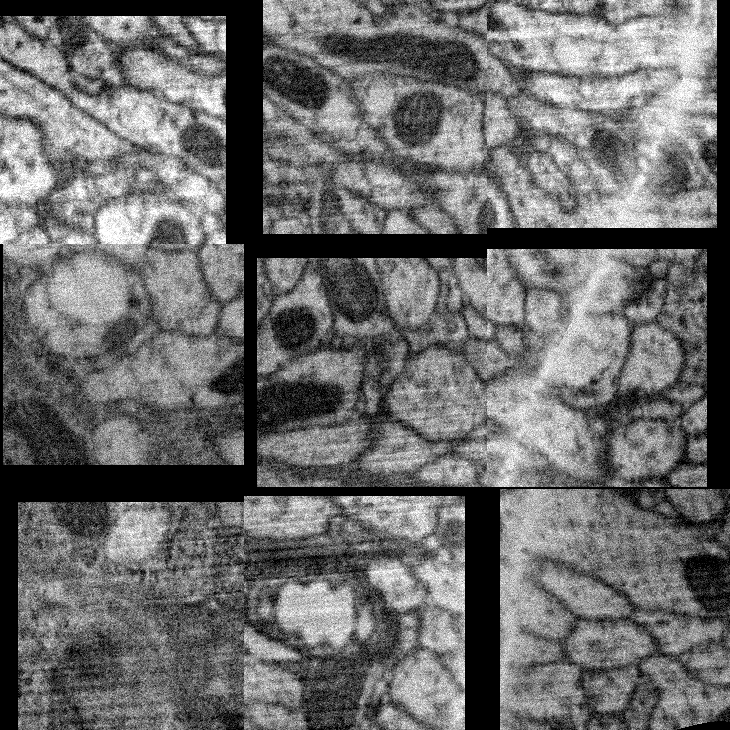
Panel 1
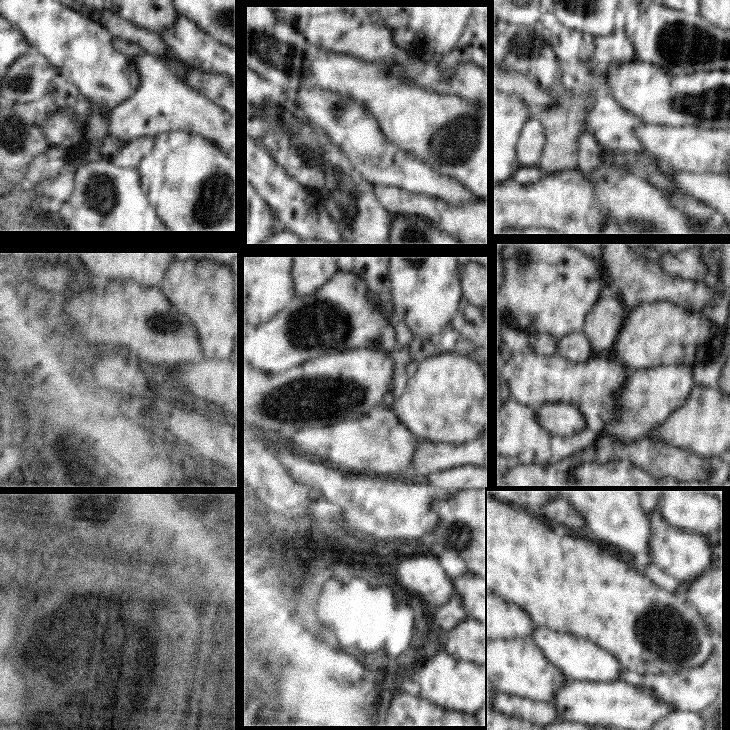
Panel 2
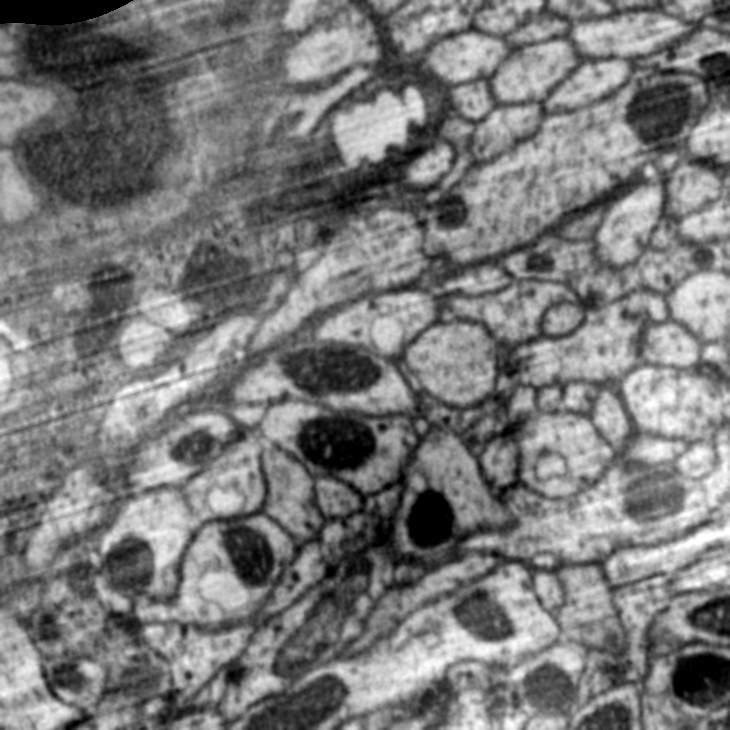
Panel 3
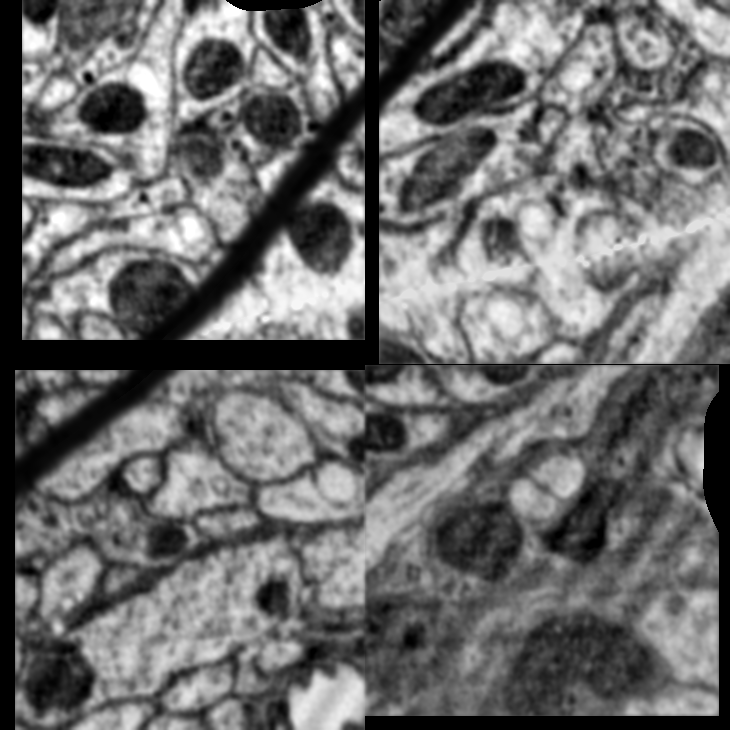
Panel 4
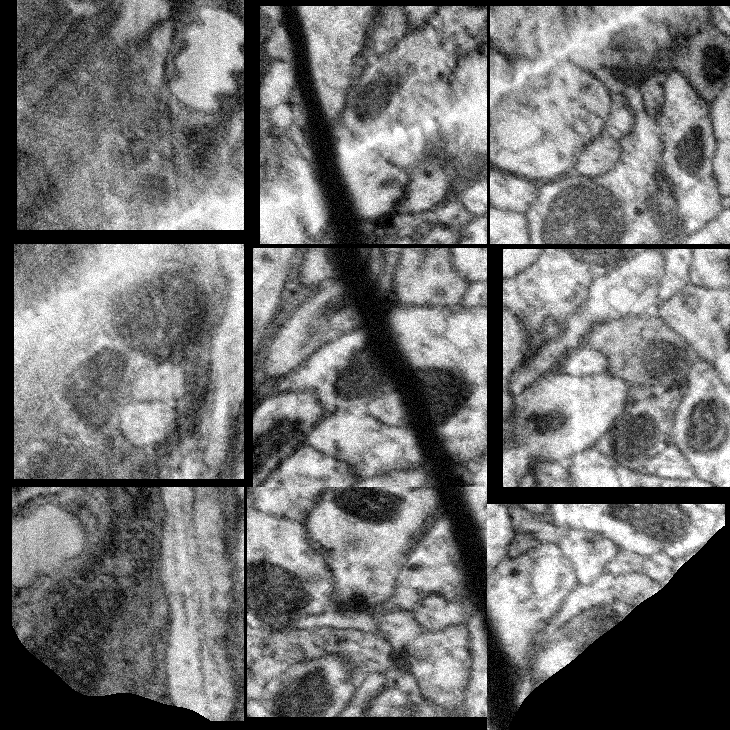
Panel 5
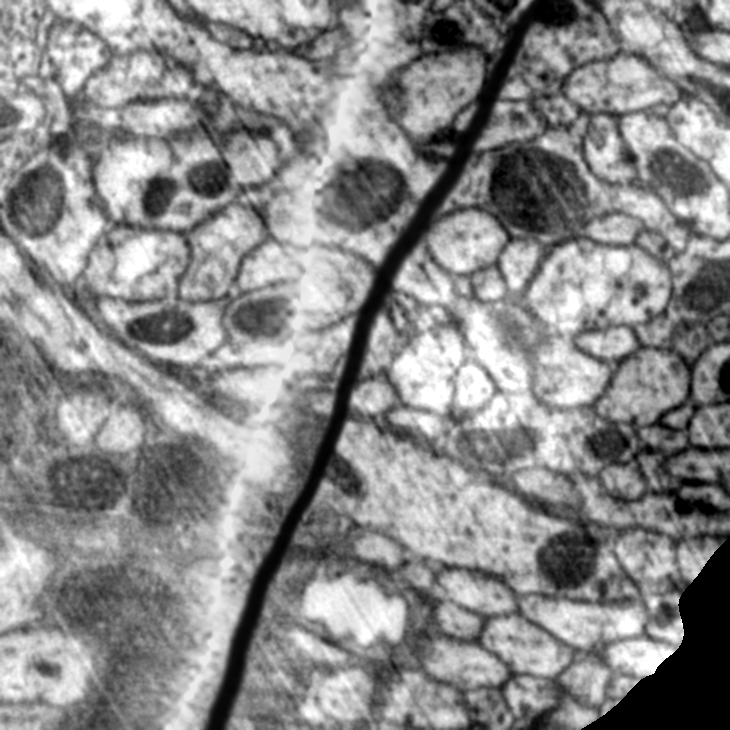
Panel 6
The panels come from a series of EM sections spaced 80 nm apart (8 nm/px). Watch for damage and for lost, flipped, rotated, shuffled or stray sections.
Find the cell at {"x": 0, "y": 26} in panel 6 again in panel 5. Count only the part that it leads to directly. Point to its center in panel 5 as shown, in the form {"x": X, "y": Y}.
{"x": 397, "y": 704}

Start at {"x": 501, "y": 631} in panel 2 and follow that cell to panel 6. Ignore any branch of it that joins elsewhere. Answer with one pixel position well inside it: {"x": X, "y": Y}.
{"x": 476, "y": 591}

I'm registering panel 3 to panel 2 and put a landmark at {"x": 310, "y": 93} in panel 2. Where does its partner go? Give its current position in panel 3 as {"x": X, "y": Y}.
{"x": 334, "y": 669}

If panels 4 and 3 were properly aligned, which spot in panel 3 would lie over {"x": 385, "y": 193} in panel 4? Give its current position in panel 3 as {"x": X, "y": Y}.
{"x": 368, "y": 601}

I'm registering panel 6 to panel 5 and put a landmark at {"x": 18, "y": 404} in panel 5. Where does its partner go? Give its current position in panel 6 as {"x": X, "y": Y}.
{"x": 7, "y": 530}

